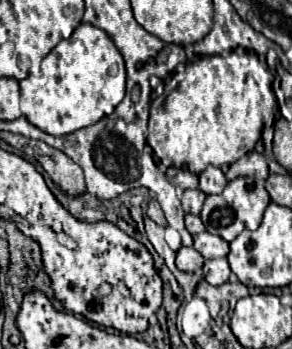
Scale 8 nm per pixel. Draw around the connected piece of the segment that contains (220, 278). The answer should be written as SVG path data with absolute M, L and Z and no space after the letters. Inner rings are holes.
M216 258L216 260L206 260L204 262L204 280L208 284L224 284L228 282L228 276L230 276L230 266L228 266L228 260L226 258Z

